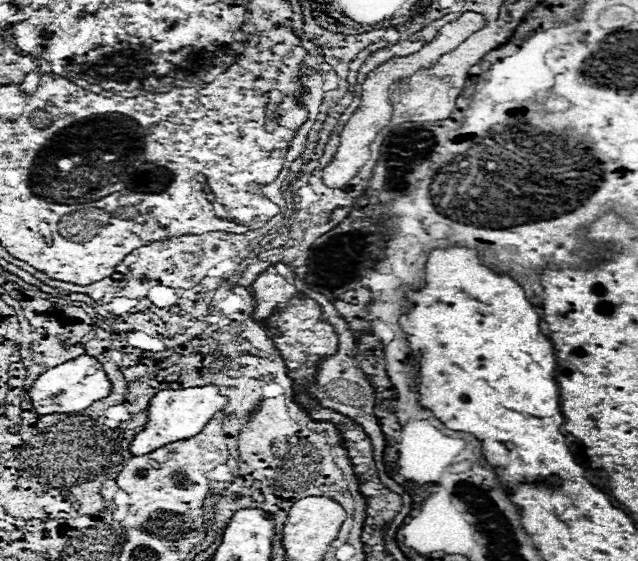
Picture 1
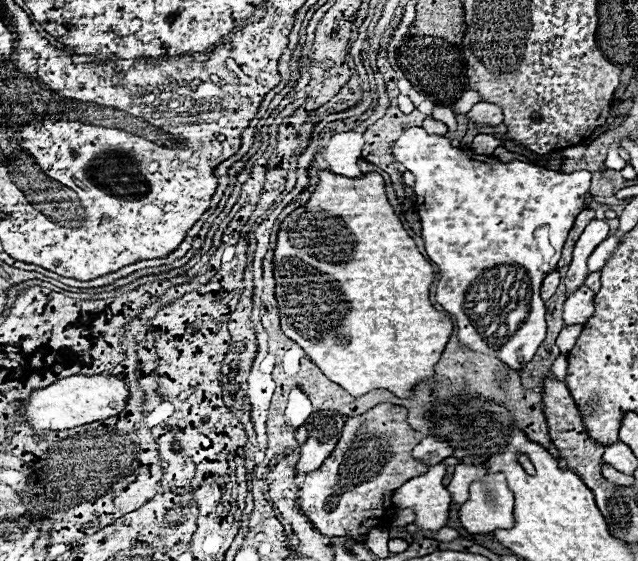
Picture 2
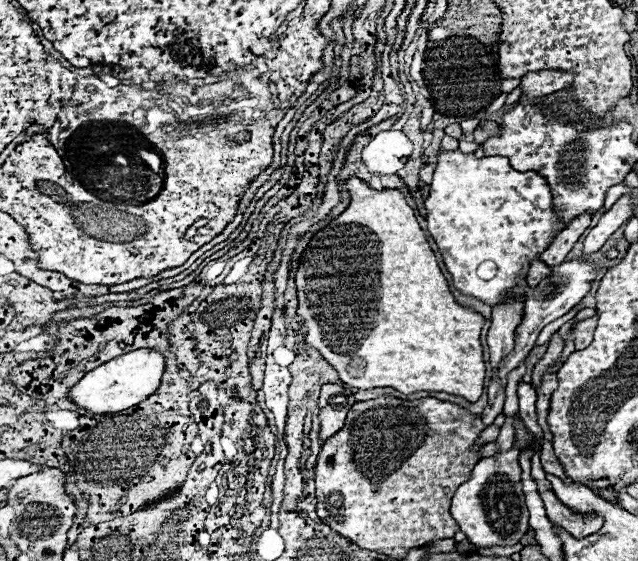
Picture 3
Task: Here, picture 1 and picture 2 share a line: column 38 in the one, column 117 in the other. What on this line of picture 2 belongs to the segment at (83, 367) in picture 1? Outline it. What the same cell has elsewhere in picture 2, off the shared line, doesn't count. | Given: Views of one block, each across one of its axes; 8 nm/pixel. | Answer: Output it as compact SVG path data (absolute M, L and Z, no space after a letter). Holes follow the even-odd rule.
M74 374L68 378L56 380L52 386L36 390L26 406L20 408L20 412L26 414L28 424L34 430L68 430L82 424L90 424L96 420L106 420L110 416L116 416L124 410L126 400L130 396L130 390L124 380L112 374L94 374L94 376L82 376Z

